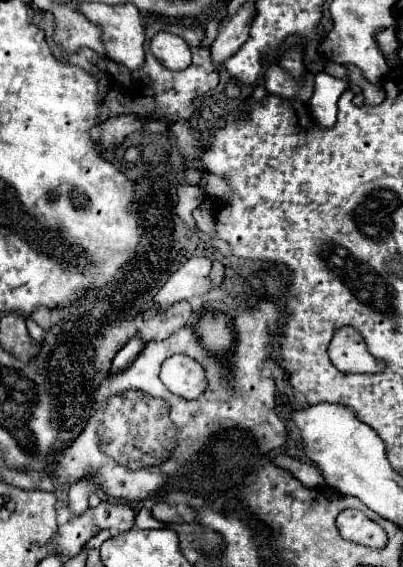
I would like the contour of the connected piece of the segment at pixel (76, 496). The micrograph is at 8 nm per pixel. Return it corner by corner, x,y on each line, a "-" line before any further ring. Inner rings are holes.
78,479
76,483
70,485
70,493
68,493
68,511
72,517
78,517
80,513
84,513
90,505
88,505
88,497
96,491
94,479

